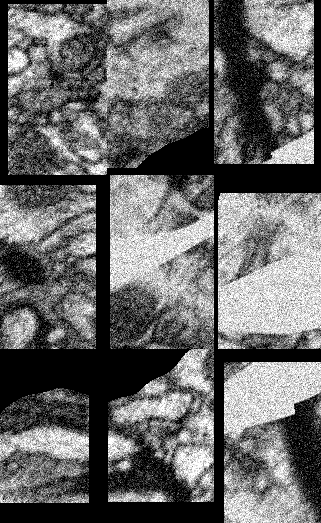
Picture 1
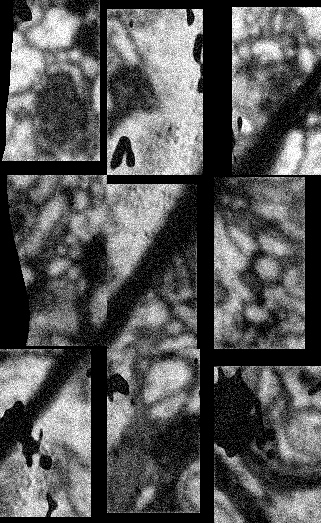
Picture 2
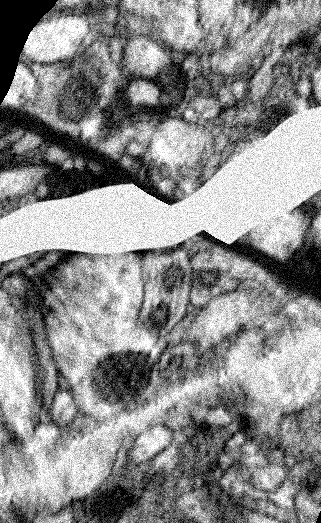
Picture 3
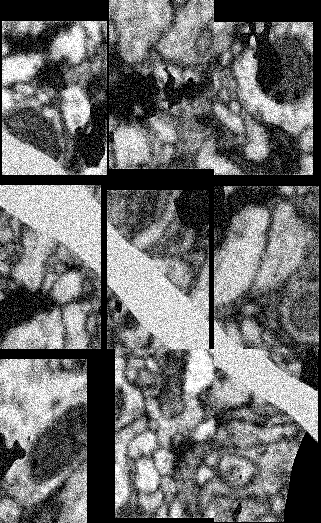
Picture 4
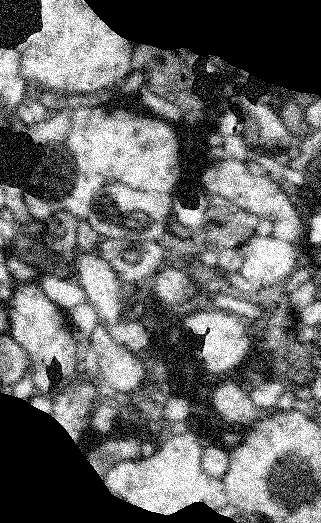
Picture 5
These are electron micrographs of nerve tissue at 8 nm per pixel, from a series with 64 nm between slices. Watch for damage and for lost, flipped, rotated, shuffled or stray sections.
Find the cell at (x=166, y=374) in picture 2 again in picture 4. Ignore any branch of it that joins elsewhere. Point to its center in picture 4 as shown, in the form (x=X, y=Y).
(x=147, y=476)

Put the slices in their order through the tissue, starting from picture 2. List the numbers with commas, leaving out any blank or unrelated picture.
2, 4, 5, 3, 1

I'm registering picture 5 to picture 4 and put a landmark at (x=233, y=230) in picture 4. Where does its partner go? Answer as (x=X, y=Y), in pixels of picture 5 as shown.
(x=153, y=331)

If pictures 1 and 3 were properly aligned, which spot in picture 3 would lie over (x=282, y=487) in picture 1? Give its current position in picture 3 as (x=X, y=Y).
(x=250, y=280)

